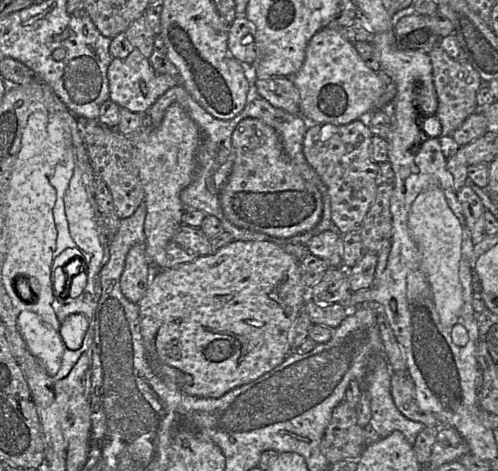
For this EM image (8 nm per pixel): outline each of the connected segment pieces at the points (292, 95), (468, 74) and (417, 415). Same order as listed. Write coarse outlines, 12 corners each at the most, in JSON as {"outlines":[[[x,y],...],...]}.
{"outlines":[[[291,77],[257,78],[260,97],[301,115],[300,94]],[[439,45],[428,55],[438,132],[451,136],[479,109],[482,80]],[[393,372],[391,395],[408,419],[442,427],[416,400],[415,384],[406,372]]]}

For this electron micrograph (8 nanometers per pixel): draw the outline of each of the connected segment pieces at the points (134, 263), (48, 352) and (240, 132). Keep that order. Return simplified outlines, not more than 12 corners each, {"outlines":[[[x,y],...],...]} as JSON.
{"outlines":[[[145,243],[132,246],[120,277],[121,292],[138,303],[158,270]],[[29,310],[17,326],[31,354],[56,375],[66,348],[59,332]],[[245,118],[220,193],[235,226],[313,229],[323,200],[280,136]]]}

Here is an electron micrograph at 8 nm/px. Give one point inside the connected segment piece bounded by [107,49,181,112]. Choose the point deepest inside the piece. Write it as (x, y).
(134, 84)

